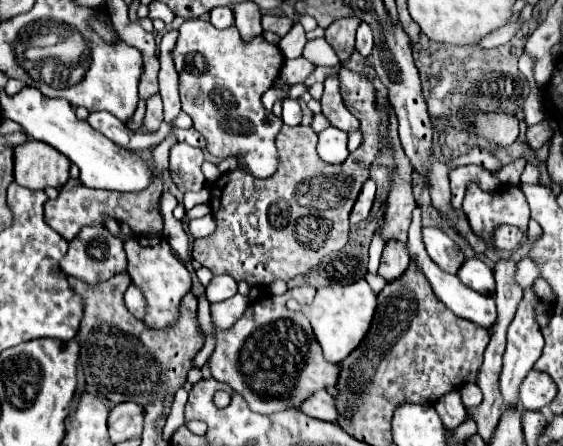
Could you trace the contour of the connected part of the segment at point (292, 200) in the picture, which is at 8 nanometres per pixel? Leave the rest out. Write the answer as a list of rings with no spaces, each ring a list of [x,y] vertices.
[[[346,67],[340,69],[342,97],[346,107],[358,117],[364,133],[364,143],[358,151],[350,153],[340,165],[324,163],[316,153],[314,131],[310,127],[282,125],[276,135],[278,169],[268,179],[252,177],[252,173],[236,167],[234,171],[222,173],[218,181],[210,185],[210,209],[216,219],[216,231],[204,239],[196,239],[192,245],[192,257],[212,271],[212,275],[230,275],[236,281],[248,281],[250,285],[270,285],[274,279],[290,281],[296,275],[306,275],[314,269],[322,257],[340,251],[348,241],[348,211],[352,209],[364,181],[370,177],[370,165],[380,157],[384,139],[380,135],[380,111],[376,103],[376,89],[370,79],[360,73],[352,73]]]

